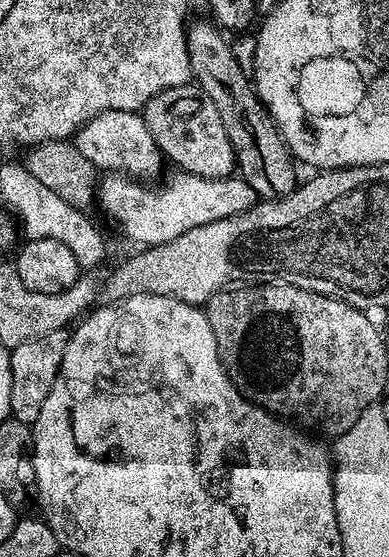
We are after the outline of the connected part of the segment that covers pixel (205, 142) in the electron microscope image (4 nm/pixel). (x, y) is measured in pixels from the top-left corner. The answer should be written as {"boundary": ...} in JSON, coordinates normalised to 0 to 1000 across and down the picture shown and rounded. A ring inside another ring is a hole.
{"boundary":[[[470,154],[465,158],[427,158],[380,181],[362,196],[360,206],[380,226],[391,248],[401,248],[401,262],[414,269],[419,282],[450,296],[450,303],[504,312],[514,320],[576,320],[604,307],[602,271],[596,255],[586,255],[586,233],[576,233],[576,219],[545,176],[535,176],[506,154]]]}

